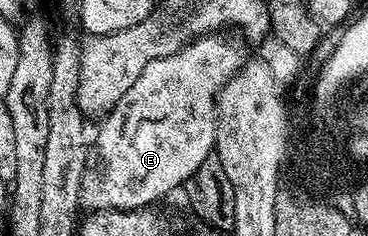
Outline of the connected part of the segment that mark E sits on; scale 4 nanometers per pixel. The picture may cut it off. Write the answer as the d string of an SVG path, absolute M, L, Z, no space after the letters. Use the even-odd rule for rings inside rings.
M223 35L196 37L188 40L173 55L158 57L149 62L141 71L137 83L133 83L133 87L129 87L129 91L125 91L125 95L116 103L114 109L102 118L103 126L98 126L93 142L93 152L91 158L87 160L87 170L81 179L81 195L79 199L82 208L87 211L96 209L142 209L159 203L155 201L161 200L166 193L173 192L178 185L179 188L186 186L189 175L193 175L193 171L197 171L197 167L201 167L201 163L205 163L205 159L215 148L216 97L222 91L223 85L236 74L240 65L238 47L233 42L226 41Z

